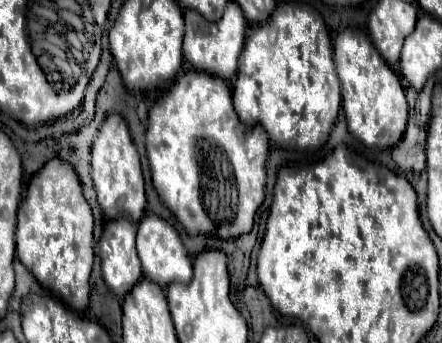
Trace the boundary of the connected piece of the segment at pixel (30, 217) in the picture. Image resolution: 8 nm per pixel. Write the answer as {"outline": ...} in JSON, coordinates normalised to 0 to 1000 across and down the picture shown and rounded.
{"outline":[[[106,469],[61,539],[38,615],[38,749],[79,813],[133,860],[161,901],[192,907],[201,883],[201,802],[210,778],[210,627],[183,563],[170,493],[138,469]]]}

